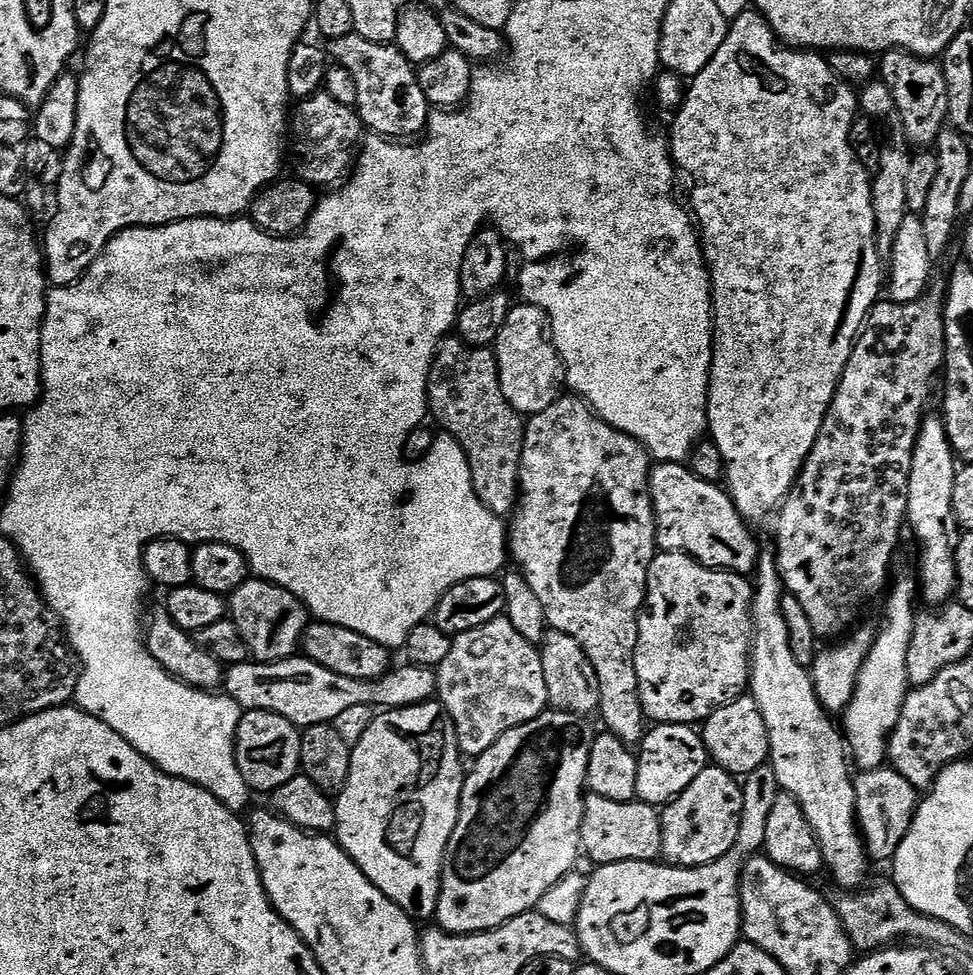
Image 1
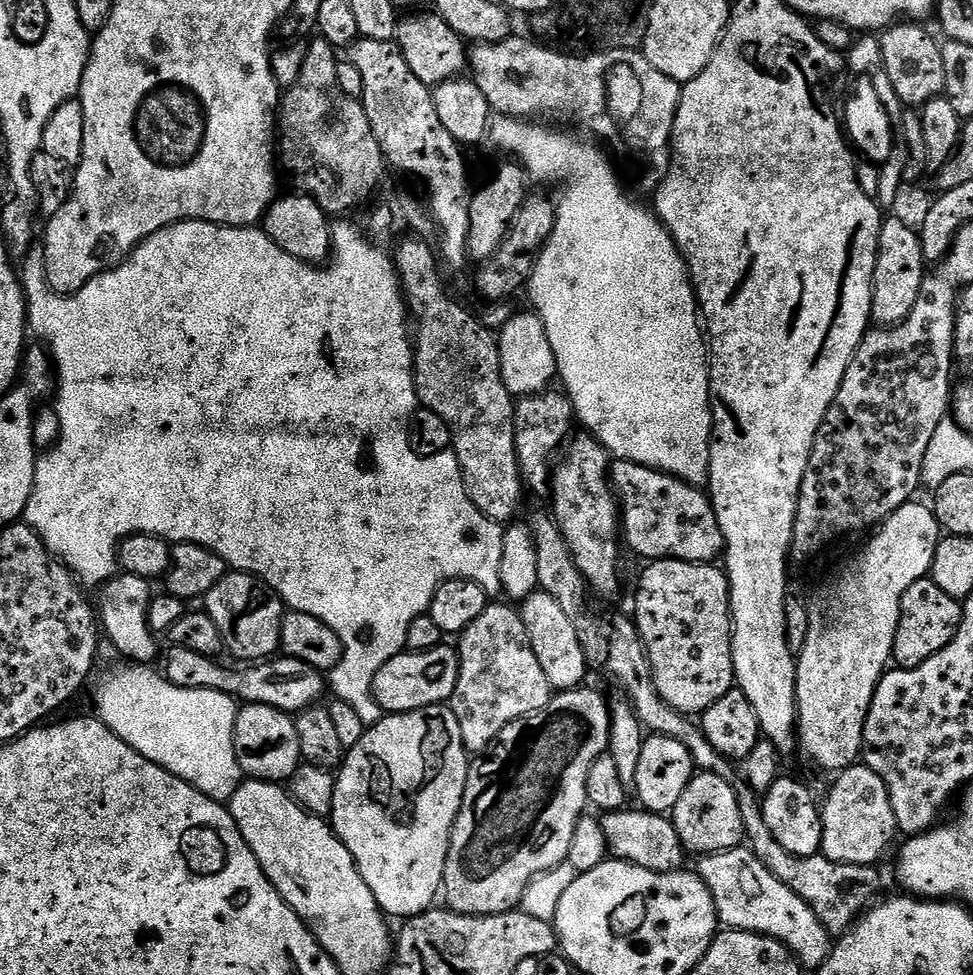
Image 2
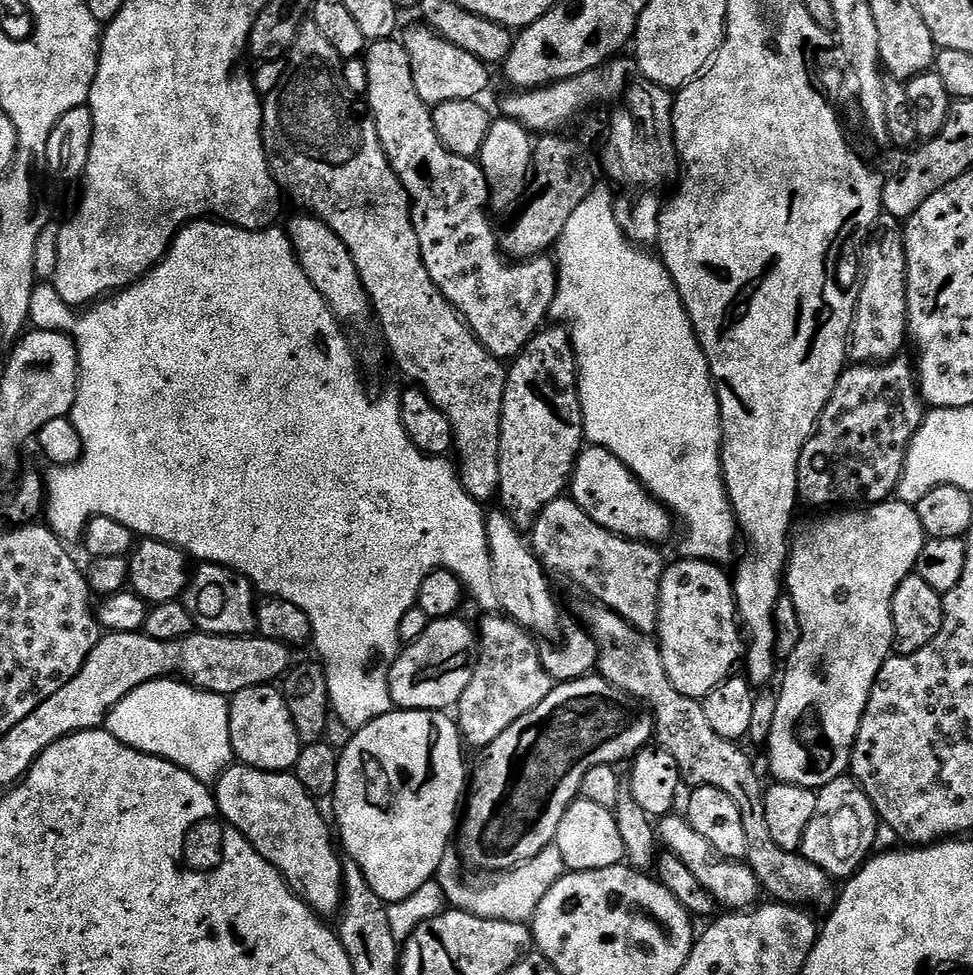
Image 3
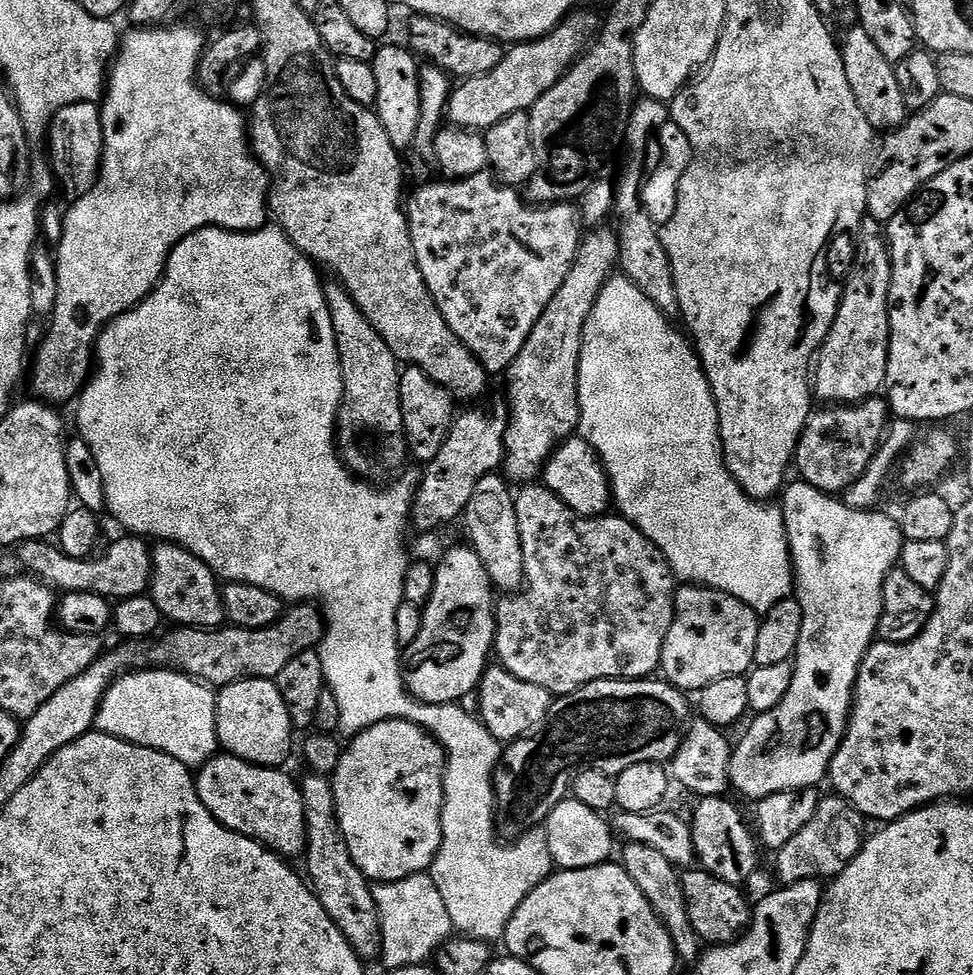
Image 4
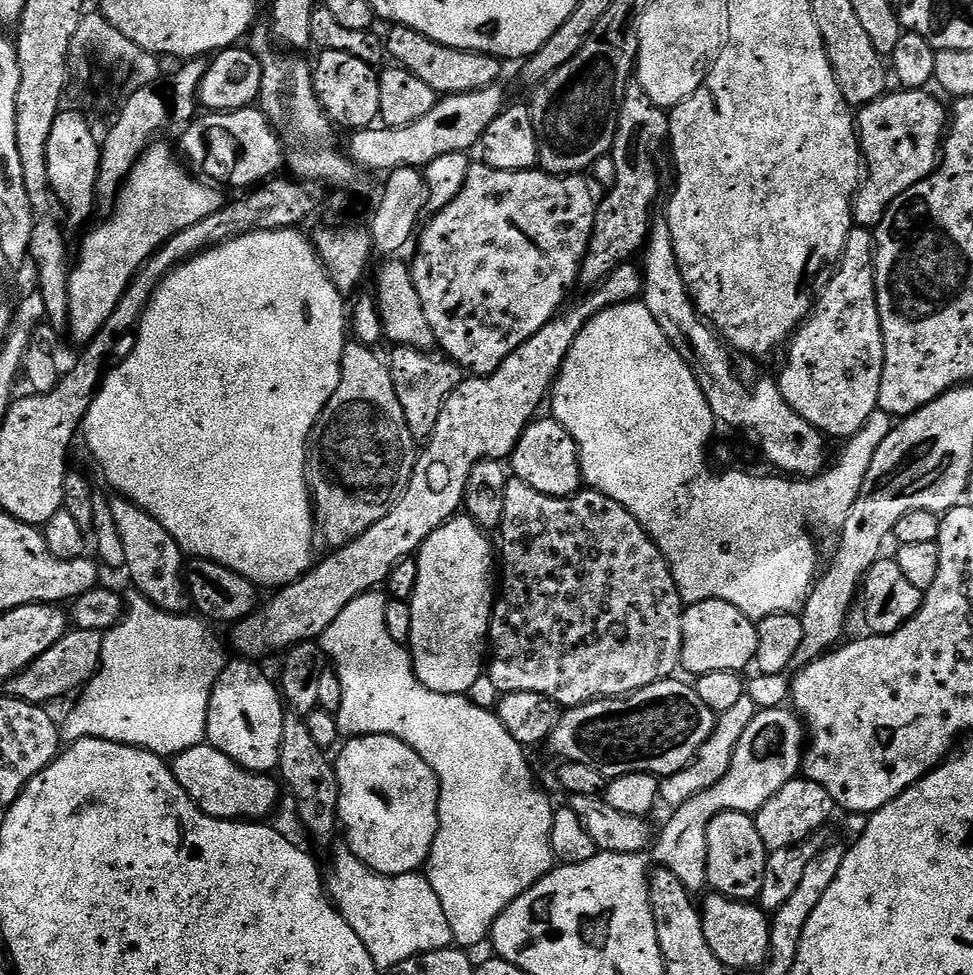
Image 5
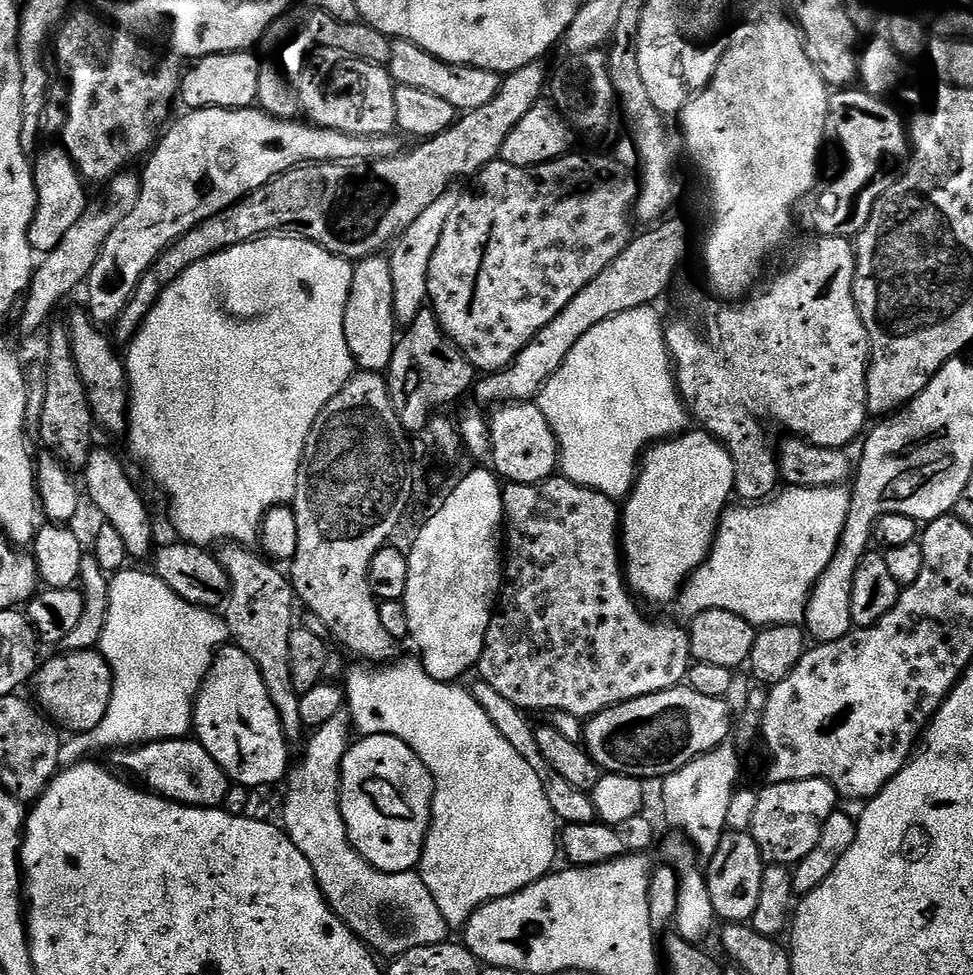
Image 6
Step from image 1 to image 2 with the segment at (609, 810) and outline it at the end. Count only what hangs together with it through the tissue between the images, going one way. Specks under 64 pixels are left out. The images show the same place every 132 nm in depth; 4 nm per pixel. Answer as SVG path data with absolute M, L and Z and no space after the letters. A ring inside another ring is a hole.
M635 810L628 812L606 812L599 817L602 834L605 835L607 851L615 859L626 860L629 864L637 864L646 870L655 872L679 872L685 867L686 853L678 838L678 830L672 825L667 815Z

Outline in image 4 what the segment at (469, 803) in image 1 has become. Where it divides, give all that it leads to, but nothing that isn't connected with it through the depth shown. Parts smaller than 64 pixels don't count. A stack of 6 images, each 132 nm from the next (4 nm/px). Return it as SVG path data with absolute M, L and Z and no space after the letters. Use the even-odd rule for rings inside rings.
M663 678L595 680L574 690L574 694L555 697L543 724L535 732L521 740L513 740L503 749L494 777L499 815L503 819L505 816L508 820L516 820L520 830L535 828L543 825L551 811L569 795L572 777L579 769L602 770L614 778L638 762L652 760L655 764L667 765L688 731L693 712L689 697Z

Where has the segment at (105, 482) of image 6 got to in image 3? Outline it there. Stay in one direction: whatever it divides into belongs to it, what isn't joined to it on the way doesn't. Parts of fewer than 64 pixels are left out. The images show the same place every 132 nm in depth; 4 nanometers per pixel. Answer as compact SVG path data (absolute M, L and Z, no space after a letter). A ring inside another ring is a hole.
M201 563L191 573L182 603L199 631L219 636L251 636L256 632L257 593L252 581L220 564Z

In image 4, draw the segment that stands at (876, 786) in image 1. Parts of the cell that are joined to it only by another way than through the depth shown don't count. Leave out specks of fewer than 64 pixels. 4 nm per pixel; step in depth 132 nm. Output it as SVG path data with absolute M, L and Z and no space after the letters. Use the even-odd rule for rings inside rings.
M828 794L821 799L814 818L786 846L775 853L776 876L781 885L797 884L805 878L835 878L860 852L866 831L862 825L862 817L847 800L835 794Z

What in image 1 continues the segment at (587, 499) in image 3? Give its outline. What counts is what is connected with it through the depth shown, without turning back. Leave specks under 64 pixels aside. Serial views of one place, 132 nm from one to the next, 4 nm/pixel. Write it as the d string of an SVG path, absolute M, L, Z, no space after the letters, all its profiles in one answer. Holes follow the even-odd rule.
M657 463L648 474L648 493L652 496L652 505L654 506L654 514L656 515L656 547L662 552L685 552L687 556L692 556L700 564L705 564L708 568L719 568L726 572L738 572L741 574L755 573L756 565L762 555L760 544L756 541L756 536L751 532L749 521L742 518L742 514L734 506L731 496L719 483L703 480L692 473L691 467L687 463L665 464Z

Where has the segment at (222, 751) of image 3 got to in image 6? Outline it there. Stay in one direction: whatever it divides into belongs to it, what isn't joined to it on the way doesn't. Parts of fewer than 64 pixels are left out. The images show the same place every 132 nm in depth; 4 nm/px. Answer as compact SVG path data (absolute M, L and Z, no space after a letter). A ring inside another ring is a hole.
M121 569L109 579L106 626L98 645L113 674L113 693L105 717L96 729L69 735L61 743L58 750L61 769L81 763L87 752L96 752L99 748L127 750L155 740L187 737L193 731L192 709L196 707L196 696L212 669L218 649L229 641L228 624L219 613L179 598L155 573L130 569Z

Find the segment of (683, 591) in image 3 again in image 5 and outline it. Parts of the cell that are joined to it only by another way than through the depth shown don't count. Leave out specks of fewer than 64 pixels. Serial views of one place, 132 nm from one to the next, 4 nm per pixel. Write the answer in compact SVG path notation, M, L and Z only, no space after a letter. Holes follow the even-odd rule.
M707 600L697 604L687 605L682 617L682 650L680 651L680 668L688 671L692 678L702 674L714 674L717 670L727 672L745 671L744 667L751 665L756 659L758 650L758 634L756 633L757 621L751 620L738 606L730 606L730 602L721 600Z

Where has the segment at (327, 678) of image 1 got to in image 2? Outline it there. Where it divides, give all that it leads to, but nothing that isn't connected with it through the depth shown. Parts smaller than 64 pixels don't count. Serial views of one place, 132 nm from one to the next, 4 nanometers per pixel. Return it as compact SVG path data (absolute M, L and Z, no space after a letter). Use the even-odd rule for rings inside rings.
M442 642L437 648L425 652L405 650L399 656L390 658L390 662L378 670L372 694L384 714L413 712L419 708L428 708L431 704L444 704L452 699L459 669L460 653L455 647L447 648L447 643ZM172 644L164 656L162 675L174 686L179 688L205 688L215 692L224 692L244 704L261 704L274 706L289 714L299 714L305 708L315 705L316 700L326 692L325 677L316 668L311 668L306 662L292 660L289 656L269 658L263 662L244 666L241 672L232 668L223 668L211 656L194 654L194 650L186 650L182 646Z

